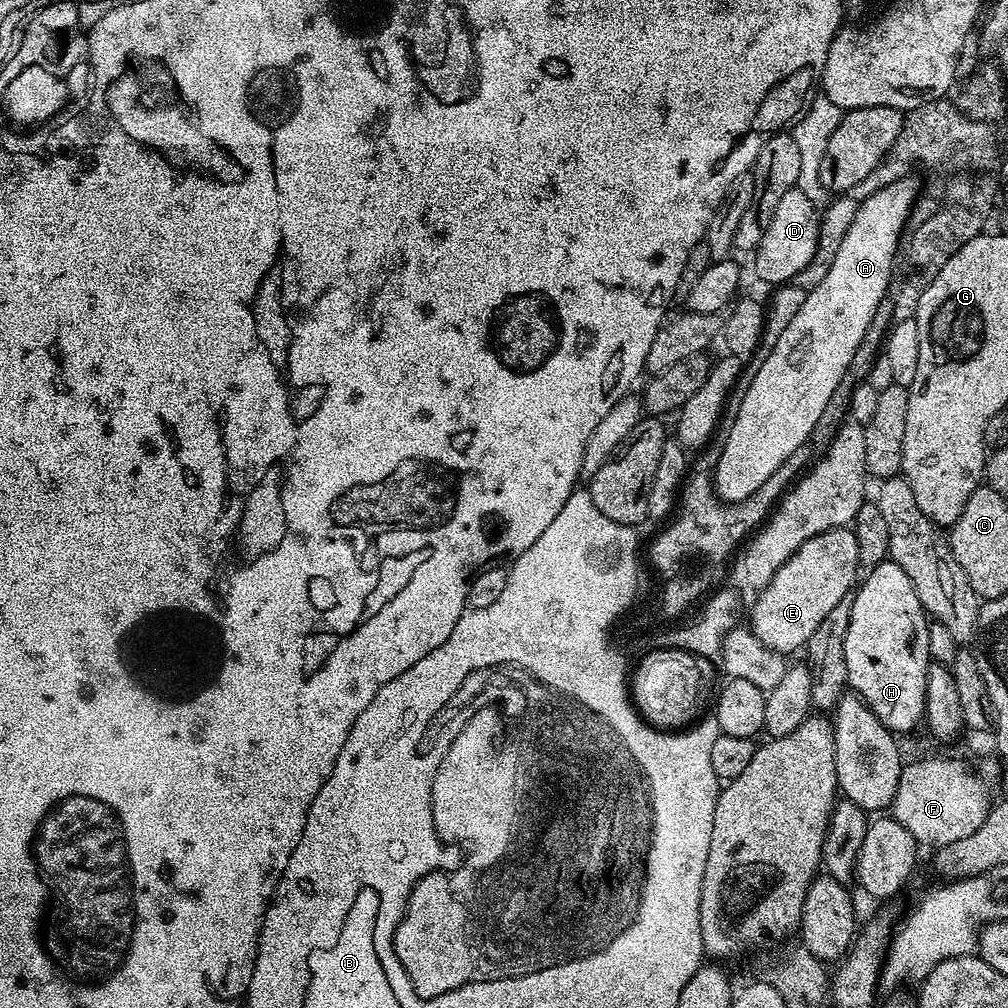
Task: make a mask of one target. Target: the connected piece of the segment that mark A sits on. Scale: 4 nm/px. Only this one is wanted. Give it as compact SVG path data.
M903 179L880 188L876 193L870 194L864 201L858 203L858 214L854 214L854 222L850 222L850 230L846 230L846 238L842 238L842 246L838 246L832 253L828 269L826 270L826 278L822 278L822 282L818 282L818 286L809 288L806 291L806 302L802 302L802 306L798 306L798 314L794 314L794 318L790 318L790 326L786 326L786 330L782 330L782 334L778 334L778 342L774 342L774 350L770 350L770 354L762 362L762 366L758 366L758 374L754 374L754 382L750 382L750 390L746 390L746 394L742 398L742 402L738 406L738 414L734 418L734 426L730 426L730 430L724 439L724 449L716 463L714 473L714 492L717 497L721 496L728 504L740 504L751 501L756 491L762 486L762 482L766 482L766 478L770 478L778 470L778 466L782 466L782 462L786 462L786 458L790 458L794 453L800 451L809 443L811 431L814 430L814 424L821 417L822 410L826 407L826 402L833 397L834 390L837 389L839 383L842 382L842 376L846 374L846 370L857 359L860 343L864 340L864 335L868 332L868 327L872 324L872 319L876 316L876 311L880 308L880 303L885 303L886 297L890 292L892 283L892 270L896 263L897 255L902 247L902 237L905 235L906 229L909 227L909 216L912 209L916 205L918 193L915 186L910 183L912 181Z

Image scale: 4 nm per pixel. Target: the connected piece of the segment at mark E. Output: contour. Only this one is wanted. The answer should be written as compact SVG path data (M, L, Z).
M851 527L831 528L825 532L819 532L814 538L802 542L798 550L788 559L782 567L770 578L766 587L755 593L756 601L752 604L752 621L750 627L752 633L770 650L781 654L796 652L805 647L808 639L818 630L822 618L842 602L842 598L853 591L857 583L856 568L861 567L860 555L858 554L858 538L851 530Z

